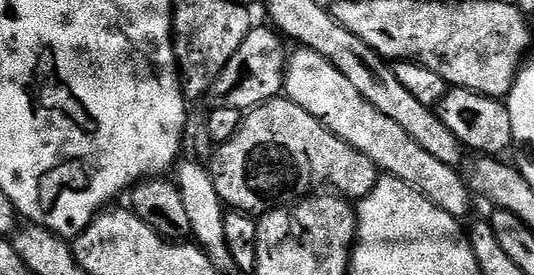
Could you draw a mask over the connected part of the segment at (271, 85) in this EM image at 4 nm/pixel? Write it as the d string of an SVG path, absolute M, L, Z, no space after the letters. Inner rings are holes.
M252 28L245 43L237 47L237 55L225 63L221 75L211 84L205 98L211 109L233 107L240 111L250 111L284 92L283 78L289 53L283 50L284 38L274 28L266 28Z

